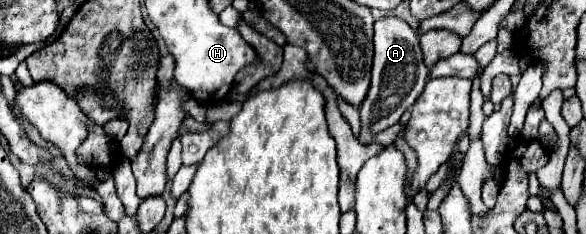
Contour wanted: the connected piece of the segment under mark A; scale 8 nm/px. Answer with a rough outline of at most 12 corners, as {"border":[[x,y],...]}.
{"border":[[374,23],[360,143],[400,121],[428,81],[418,33]]}

